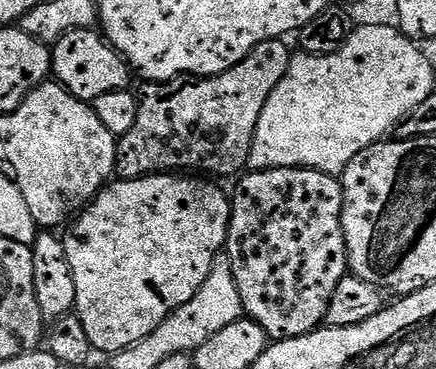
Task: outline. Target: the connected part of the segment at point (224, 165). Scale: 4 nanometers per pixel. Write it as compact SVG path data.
M284 39L262 41L262 45L238 61L238 65L226 69L226 73L181 77L165 83L145 82L144 88L138 91L138 118L134 120L130 133L119 136L116 144L115 174L120 179L142 179L146 175L184 172L203 173L208 177L239 176L248 166L254 129L258 129L258 117L262 117L262 109L266 109L270 93L274 93L274 85L278 85L278 81L282 81L290 69L294 51L286 44Z

